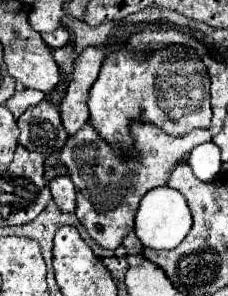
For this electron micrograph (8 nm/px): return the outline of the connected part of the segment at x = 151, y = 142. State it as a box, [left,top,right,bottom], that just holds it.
[57,120,211,250]

